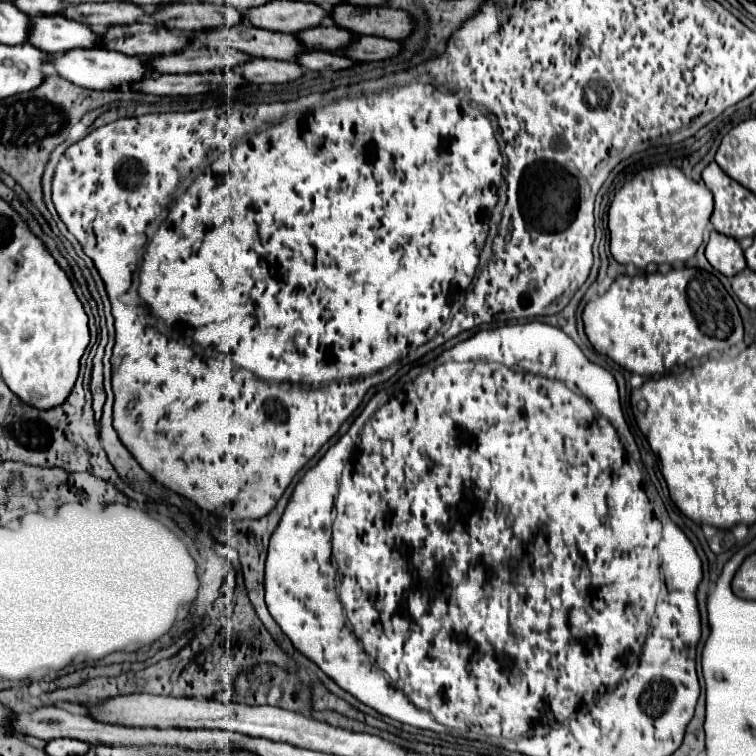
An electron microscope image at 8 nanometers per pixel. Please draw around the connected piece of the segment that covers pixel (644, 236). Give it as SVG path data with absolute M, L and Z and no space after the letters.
M656 165L642 169L616 193L610 205L610 251L618 263L634 263L640 269L650 263L688 261L702 245L712 209L712 191L704 183L686 177L678 167Z

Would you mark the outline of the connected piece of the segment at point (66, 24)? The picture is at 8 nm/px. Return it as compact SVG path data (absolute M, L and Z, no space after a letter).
M38 15L30 17L28 43L50 55L58 55L62 51L78 47L100 47L100 35L92 33L82 23L64 19L62 15Z

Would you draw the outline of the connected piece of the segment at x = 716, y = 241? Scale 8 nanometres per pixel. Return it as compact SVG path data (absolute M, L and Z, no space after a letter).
M718 231L710 233L708 245L706 245L706 259L714 269L718 269L726 277L736 275L746 267L746 259L738 241Z

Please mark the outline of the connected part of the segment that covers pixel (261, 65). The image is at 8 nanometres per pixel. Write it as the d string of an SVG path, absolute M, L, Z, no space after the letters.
M252 57L242 63L236 73L240 73L248 83L288 83L302 75L302 67L296 61Z

